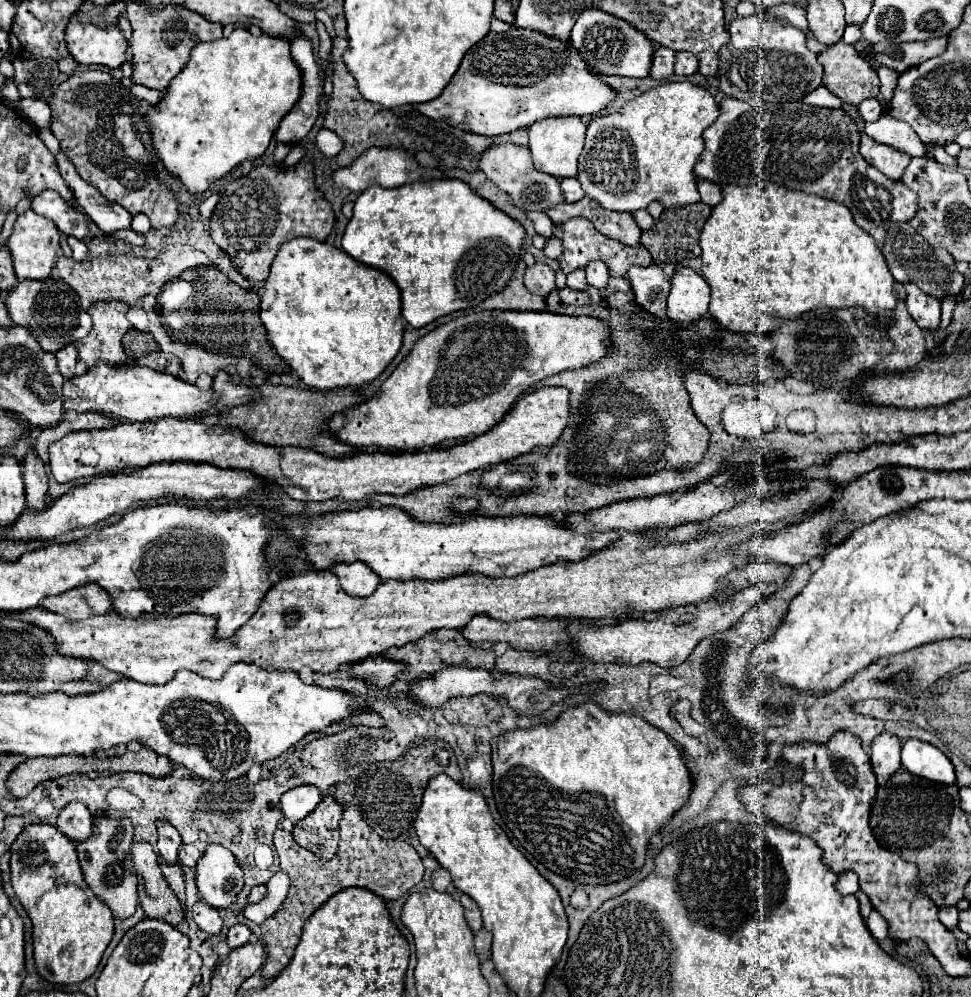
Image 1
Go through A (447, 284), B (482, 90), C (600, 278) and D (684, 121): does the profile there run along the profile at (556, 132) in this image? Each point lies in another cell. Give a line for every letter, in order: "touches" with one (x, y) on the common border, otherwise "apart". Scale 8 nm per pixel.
A: apart
B: touches (556, 116)
C: apart
D: touches (581, 149)

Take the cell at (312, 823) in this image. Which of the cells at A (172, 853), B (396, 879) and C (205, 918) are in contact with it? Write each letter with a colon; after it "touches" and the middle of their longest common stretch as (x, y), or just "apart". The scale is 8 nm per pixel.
A: apart
B: touches (316, 852)
C: apart

